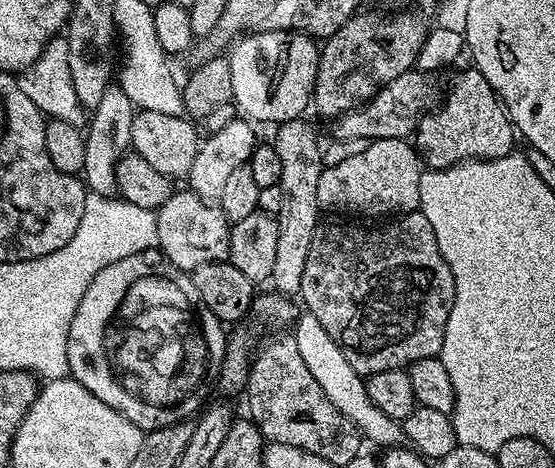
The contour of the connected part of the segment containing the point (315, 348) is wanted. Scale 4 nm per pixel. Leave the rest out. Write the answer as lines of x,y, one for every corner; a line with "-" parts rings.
307,314
297,315
294,321
294,335
302,359
306,361
306,367
310,374
314,374
314,382
322,386
322,394
326,394
326,398
330,398
330,402
334,402
334,406
338,406
338,410
342,410
342,414
346,414
346,418
354,422
354,426
367,443
369,440
372,444
381,444
381,449
384,450
405,443
403,423
382,414
382,410
378,410
378,406
370,402
365,377
360,376
354,366
350,366
350,362
346,362
346,354
338,350
338,342
334,342
334,338
326,334
326,329
322,327
322,322
318,322
318,318

